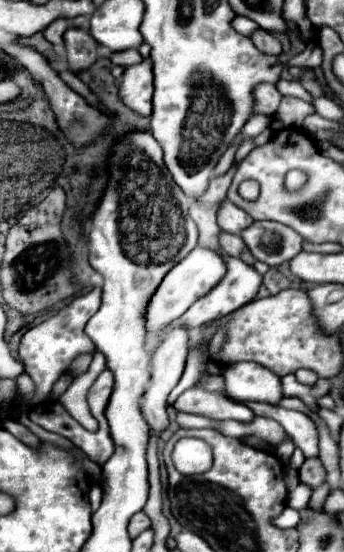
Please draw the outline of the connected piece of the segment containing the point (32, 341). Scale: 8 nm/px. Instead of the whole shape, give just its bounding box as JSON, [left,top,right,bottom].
[20,288,102,408]

